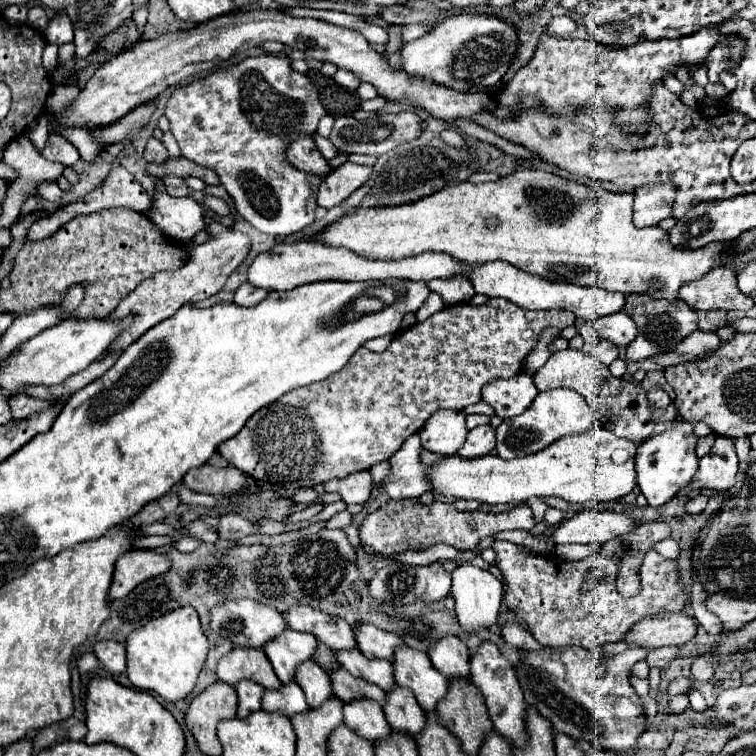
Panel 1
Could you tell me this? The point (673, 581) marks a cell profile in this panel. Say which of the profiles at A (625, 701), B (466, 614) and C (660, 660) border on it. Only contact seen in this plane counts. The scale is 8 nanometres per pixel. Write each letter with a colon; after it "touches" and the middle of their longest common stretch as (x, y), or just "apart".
A: touches (573, 646)
B: touches (502, 591)
C: apart

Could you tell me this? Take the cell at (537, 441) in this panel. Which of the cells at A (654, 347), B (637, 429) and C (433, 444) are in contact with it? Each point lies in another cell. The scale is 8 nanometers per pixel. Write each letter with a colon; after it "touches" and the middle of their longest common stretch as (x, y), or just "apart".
A: apart
B: touches (575, 392)
C: apart

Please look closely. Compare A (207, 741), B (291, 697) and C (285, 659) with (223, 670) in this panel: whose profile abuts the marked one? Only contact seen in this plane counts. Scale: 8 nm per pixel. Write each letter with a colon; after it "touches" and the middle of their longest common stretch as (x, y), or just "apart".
A: touches (226, 682)
B: touches (273, 688)
C: touches (271, 665)

